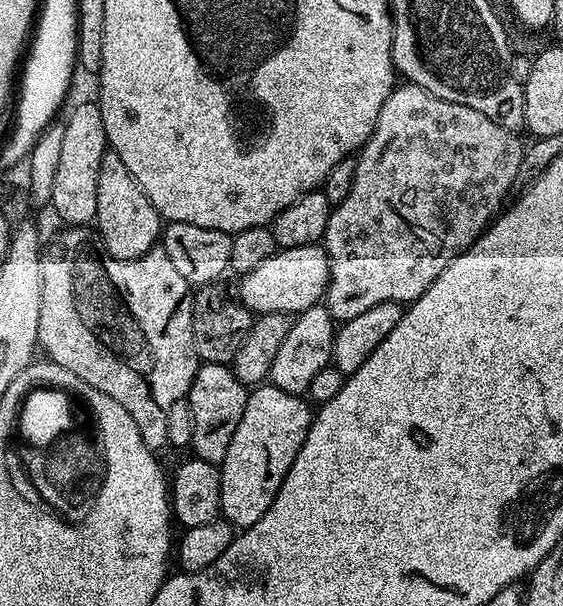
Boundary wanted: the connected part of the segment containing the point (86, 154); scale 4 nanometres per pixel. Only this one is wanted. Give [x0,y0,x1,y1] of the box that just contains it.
[50,101,110,227]

